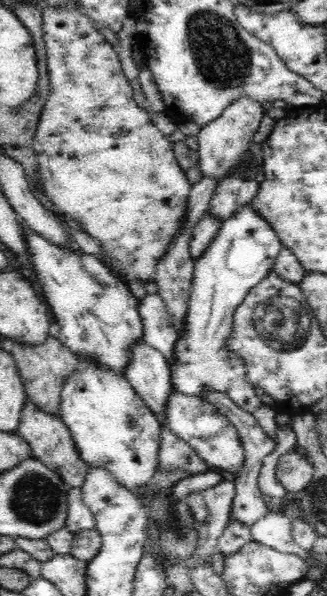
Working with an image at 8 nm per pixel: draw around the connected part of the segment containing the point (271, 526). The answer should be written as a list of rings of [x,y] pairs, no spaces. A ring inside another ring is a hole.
[[[269,511],[250,527],[250,533],[253,541],[277,552],[297,554],[301,558],[307,558],[311,553],[295,543],[291,532],[291,516],[286,516],[282,512]]]

